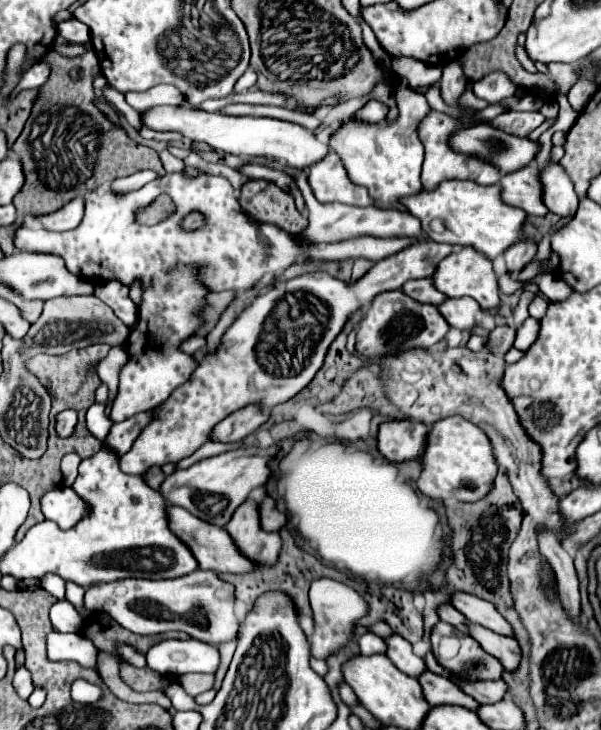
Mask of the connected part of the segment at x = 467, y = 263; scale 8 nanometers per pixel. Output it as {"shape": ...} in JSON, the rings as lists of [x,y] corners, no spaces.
{"shape":[[[464,247],[460,253],[452,253],[444,261],[440,261],[432,279],[438,291],[448,297],[472,297],[480,303],[482,309],[494,309],[500,303],[498,275],[492,269],[492,261],[486,259],[486,255],[482,255],[480,251],[474,251],[474,247]]]}

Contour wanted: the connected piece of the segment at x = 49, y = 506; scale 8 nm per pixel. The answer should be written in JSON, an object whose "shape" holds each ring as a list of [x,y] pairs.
{"shape":[[[58,487],[42,497],[42,513],[46,519],[58,523],[58,527],[70,529],[78,519],[86,517],[90,509],[72,487]]]}

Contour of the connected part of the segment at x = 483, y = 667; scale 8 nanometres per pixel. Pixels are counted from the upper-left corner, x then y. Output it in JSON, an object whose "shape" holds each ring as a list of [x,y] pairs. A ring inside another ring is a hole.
{"shape":[[[442,621],[432,629],[432,653],[438,663],[450,671],[452,679],[502,679],[504,673],[502,663],[498,663],[498,659],[494,659],[490,653],[482,651],[482,647],[478,647],[478,641],[470,639],[470,633]],[[442,639],[458,641],[460,647],[454,657],[440,655]]]}

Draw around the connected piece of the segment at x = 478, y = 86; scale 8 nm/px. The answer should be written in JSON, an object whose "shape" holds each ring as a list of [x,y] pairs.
{"shape":[[[490,73],[484,79],[476,81],[472,85],[472,91],[476,97],[480,97],[488,103],[500,103],[514,95],[516,85],[504,73]]]}

